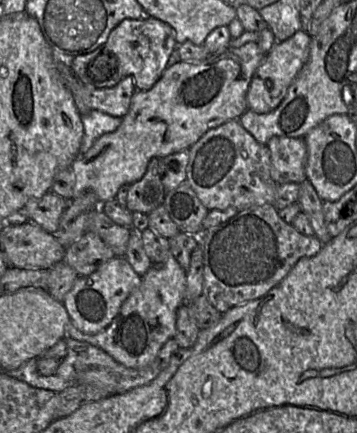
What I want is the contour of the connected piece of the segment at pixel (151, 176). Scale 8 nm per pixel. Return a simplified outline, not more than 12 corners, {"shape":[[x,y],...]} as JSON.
{"shape":[[159,158],[129,185],[126,208],[148,215],[165,194]]}

